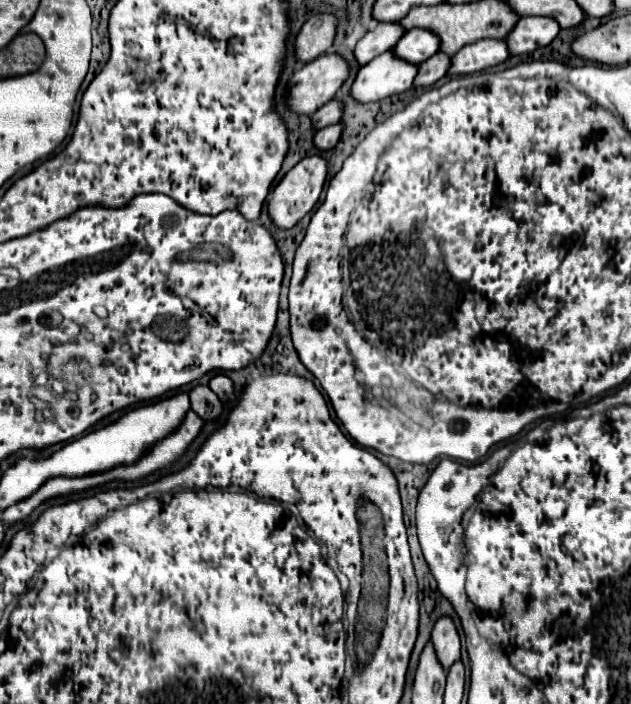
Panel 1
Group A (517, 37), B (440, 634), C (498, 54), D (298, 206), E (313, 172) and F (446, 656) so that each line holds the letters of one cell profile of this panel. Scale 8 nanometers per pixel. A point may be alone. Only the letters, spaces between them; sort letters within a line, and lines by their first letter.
A
B F
C
D E

